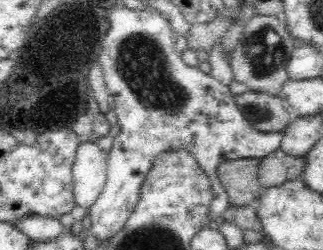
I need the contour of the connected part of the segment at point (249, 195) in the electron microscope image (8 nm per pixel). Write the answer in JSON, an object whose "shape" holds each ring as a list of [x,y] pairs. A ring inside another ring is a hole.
{"shape":[[[245,157],[222,162],[218,166],[218,177],[227,191],[230,204],[237,206],[255,203],[260,187],[258,168],[262,158]]]}

